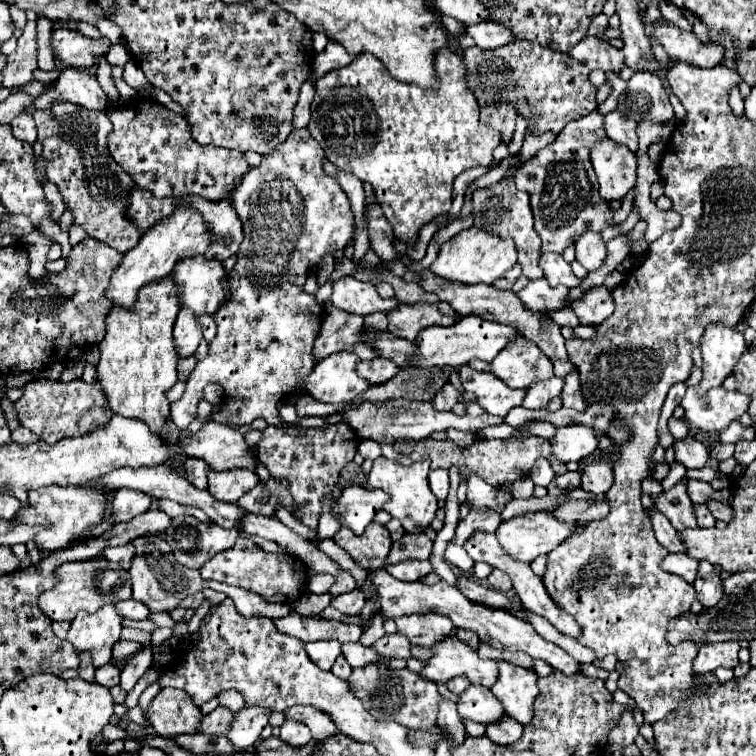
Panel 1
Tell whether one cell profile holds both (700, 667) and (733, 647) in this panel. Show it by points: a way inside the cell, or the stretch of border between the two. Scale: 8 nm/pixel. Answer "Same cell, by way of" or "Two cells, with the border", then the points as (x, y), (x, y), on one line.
Same cell, by way of (716, 662)

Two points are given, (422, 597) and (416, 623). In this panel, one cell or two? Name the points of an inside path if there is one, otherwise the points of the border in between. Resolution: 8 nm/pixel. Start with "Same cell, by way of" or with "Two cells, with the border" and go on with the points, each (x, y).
Two cells, with the border (394, 619), (411, 614), (426, 614), (427, 612), (432, 612), (448, 616), (453, 621), (455, 630)

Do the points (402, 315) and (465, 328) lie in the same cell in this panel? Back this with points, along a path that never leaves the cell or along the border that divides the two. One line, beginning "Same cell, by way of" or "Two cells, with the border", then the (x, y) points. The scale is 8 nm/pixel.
Two cells, with the border (415, 343), (418, 335), (423, 330), (433, 326), (453, 326), (453, 324), (460, 320), (460, 317)

